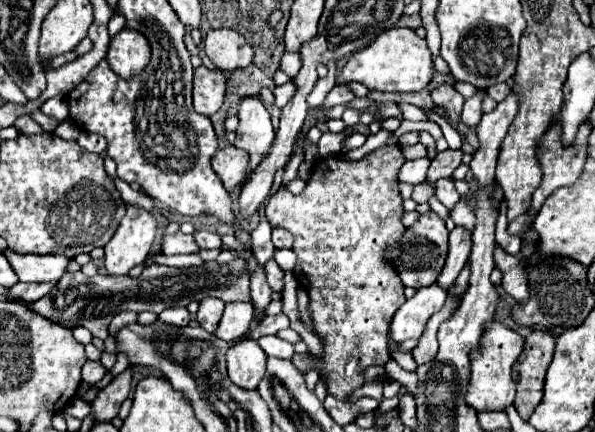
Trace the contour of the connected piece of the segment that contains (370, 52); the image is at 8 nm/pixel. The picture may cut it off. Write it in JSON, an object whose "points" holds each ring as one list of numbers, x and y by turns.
{"points":[[389,28,381,32,367,48,355,52,341,74,337,76,337,84,341,82,361,82,369,90,383,92,419,92,433,78,433,62,423,38,419,38,411,28]]}

